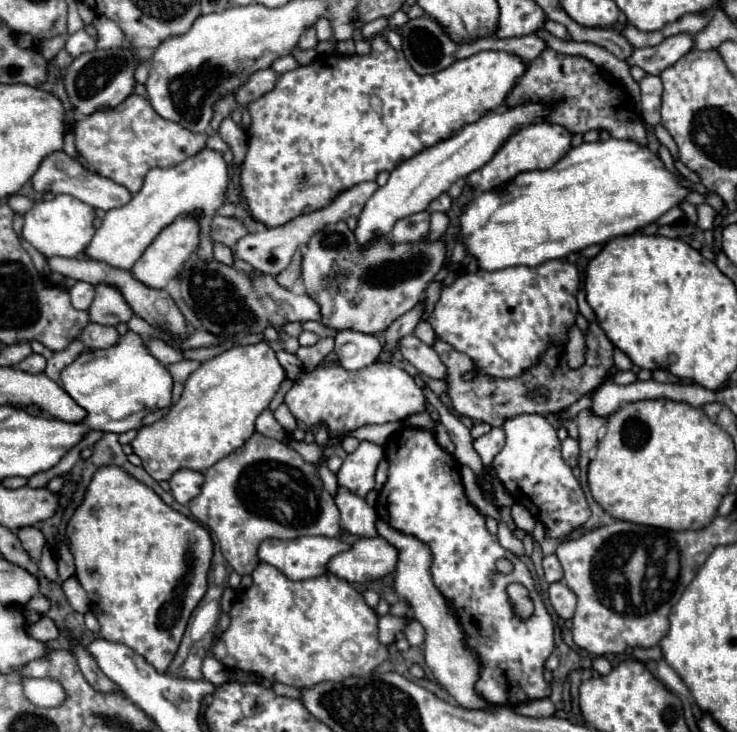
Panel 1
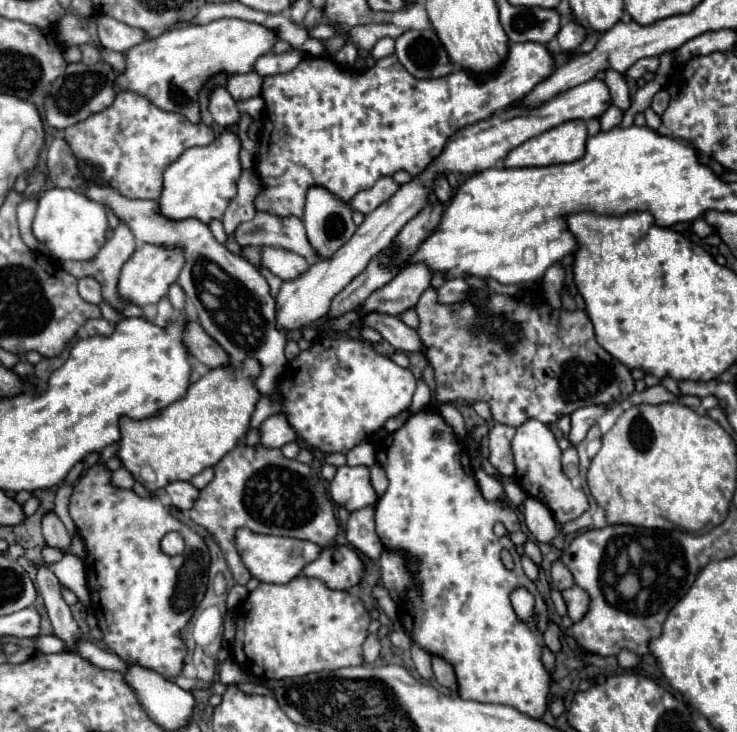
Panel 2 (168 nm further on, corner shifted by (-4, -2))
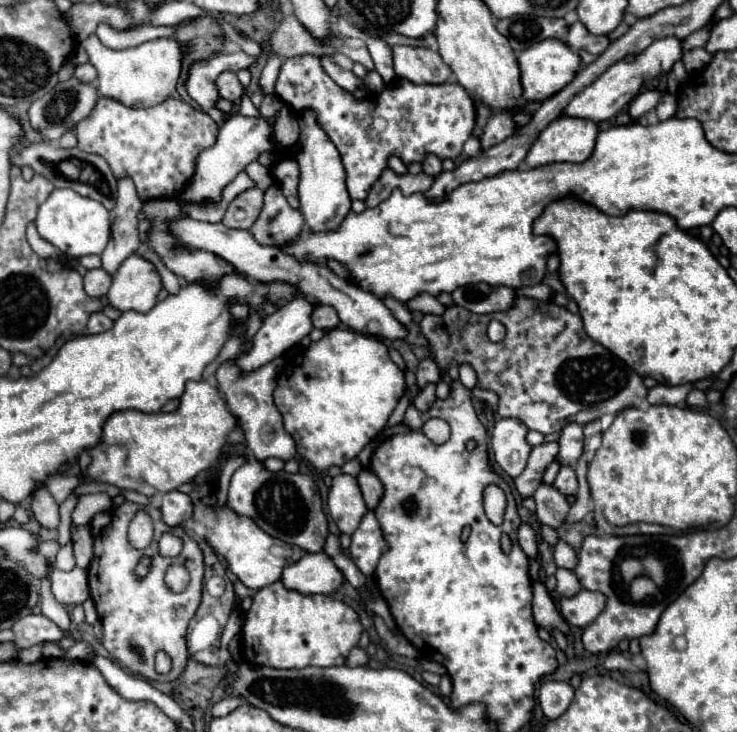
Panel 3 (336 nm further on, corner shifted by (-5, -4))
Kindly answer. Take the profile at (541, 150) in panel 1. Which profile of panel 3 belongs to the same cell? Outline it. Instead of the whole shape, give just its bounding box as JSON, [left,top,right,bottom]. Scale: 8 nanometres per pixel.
[524,115,598,167]

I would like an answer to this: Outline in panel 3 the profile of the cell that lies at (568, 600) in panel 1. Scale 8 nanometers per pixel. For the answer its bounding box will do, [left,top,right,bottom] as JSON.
[560,589,606,627]

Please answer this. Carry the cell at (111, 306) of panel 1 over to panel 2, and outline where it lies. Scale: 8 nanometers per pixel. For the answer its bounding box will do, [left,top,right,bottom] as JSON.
[63,223,137,311]

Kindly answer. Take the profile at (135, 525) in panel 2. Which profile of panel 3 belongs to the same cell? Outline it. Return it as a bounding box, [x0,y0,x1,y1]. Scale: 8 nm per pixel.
[88,501,204,681]

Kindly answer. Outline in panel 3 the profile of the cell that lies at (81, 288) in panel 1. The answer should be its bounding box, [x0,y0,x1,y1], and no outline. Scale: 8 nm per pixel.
[84,267,112,299]

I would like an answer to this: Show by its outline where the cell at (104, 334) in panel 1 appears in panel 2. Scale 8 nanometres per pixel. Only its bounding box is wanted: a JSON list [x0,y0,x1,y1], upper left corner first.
[85,319,115,337]

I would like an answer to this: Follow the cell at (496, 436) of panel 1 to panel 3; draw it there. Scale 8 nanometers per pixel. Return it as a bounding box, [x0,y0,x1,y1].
[492,417,532,479]

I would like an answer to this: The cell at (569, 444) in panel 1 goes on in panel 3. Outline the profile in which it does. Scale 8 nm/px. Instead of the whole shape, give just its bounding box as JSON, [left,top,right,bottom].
[554,467,578,495]

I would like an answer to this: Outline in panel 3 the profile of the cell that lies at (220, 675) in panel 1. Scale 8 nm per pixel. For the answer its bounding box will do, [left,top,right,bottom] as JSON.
[221,611,242,649]

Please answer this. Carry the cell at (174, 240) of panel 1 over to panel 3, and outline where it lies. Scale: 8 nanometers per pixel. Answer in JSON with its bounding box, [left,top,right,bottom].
[108,253,162,313]

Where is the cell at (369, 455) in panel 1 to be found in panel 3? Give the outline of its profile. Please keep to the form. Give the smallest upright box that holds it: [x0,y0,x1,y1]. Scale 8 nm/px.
[328,475,366,535]

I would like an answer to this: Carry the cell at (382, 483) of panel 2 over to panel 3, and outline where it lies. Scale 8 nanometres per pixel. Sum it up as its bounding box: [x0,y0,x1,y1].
[356,471,384,509]

